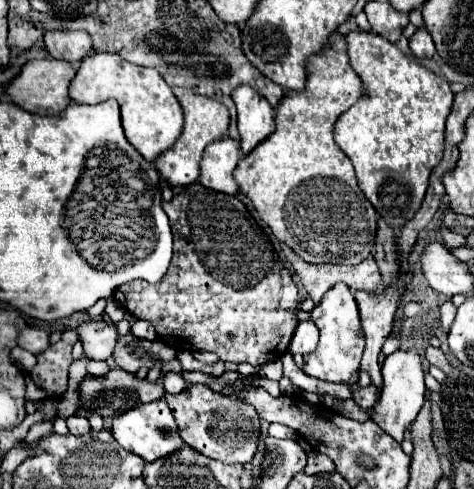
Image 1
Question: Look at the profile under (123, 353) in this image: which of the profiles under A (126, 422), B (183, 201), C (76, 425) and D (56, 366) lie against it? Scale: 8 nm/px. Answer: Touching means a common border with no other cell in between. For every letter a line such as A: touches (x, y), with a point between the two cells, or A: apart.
A: apart
B: touches (166, 344)
C: apart
D: apart

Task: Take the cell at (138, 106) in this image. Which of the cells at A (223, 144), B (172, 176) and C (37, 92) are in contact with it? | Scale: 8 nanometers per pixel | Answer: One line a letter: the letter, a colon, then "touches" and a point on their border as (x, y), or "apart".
A: apart
B: touches (183, 124)
C: touches (70, 83)

